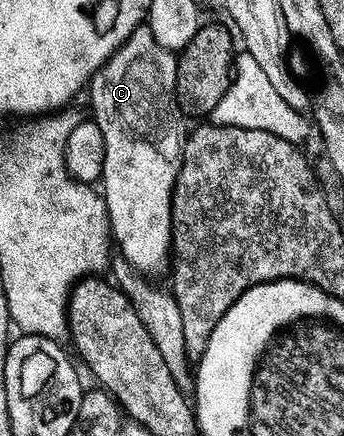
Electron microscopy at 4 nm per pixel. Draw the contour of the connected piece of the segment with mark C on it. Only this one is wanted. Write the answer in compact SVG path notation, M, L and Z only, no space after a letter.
M149 25L138 27L128 36L119 47L114 50L114 56L96 72L94 78L88 84L90 91L90 107L94 110L92 121L102 130L104 137L104 161L102 162L102 178L100 180L100 194L106 200L106 212L110 215L110 234L113 242L122 250L122 255L131 263L131 268L142 273L150 273L153 267L161 265L172 251L172 232L170 229L170 202L174 196L174 182L178 176L178 171L182 167L182 148L184 140L187 138L187 128L182 128L184 116L178 104L178 94L176 93L176 73L178 72L178 56L175 52L164 49L156 37L152 37L152 29Z

